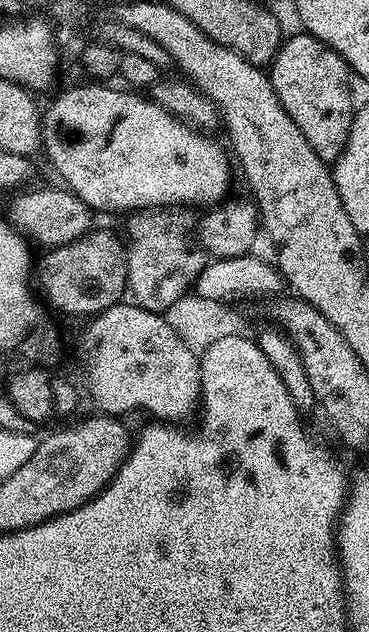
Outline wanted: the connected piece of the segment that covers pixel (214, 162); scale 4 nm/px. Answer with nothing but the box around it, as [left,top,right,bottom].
[43,83,231,215]

